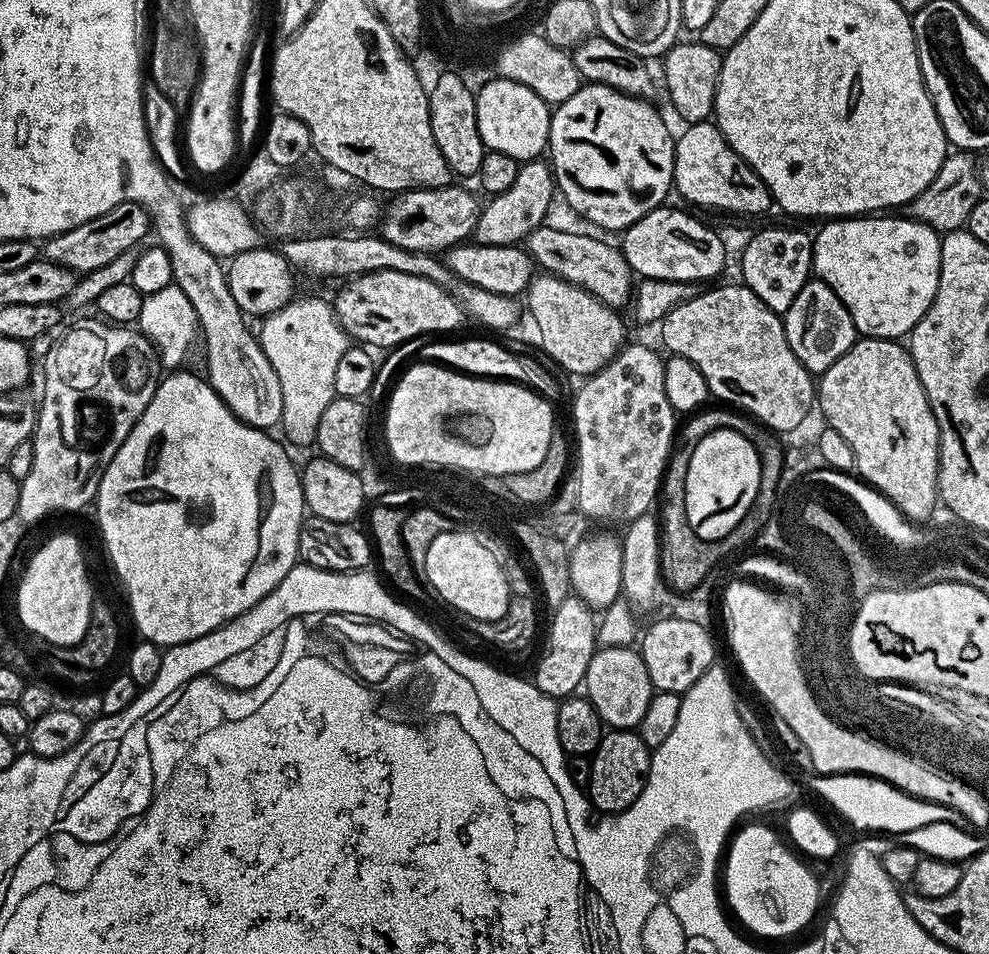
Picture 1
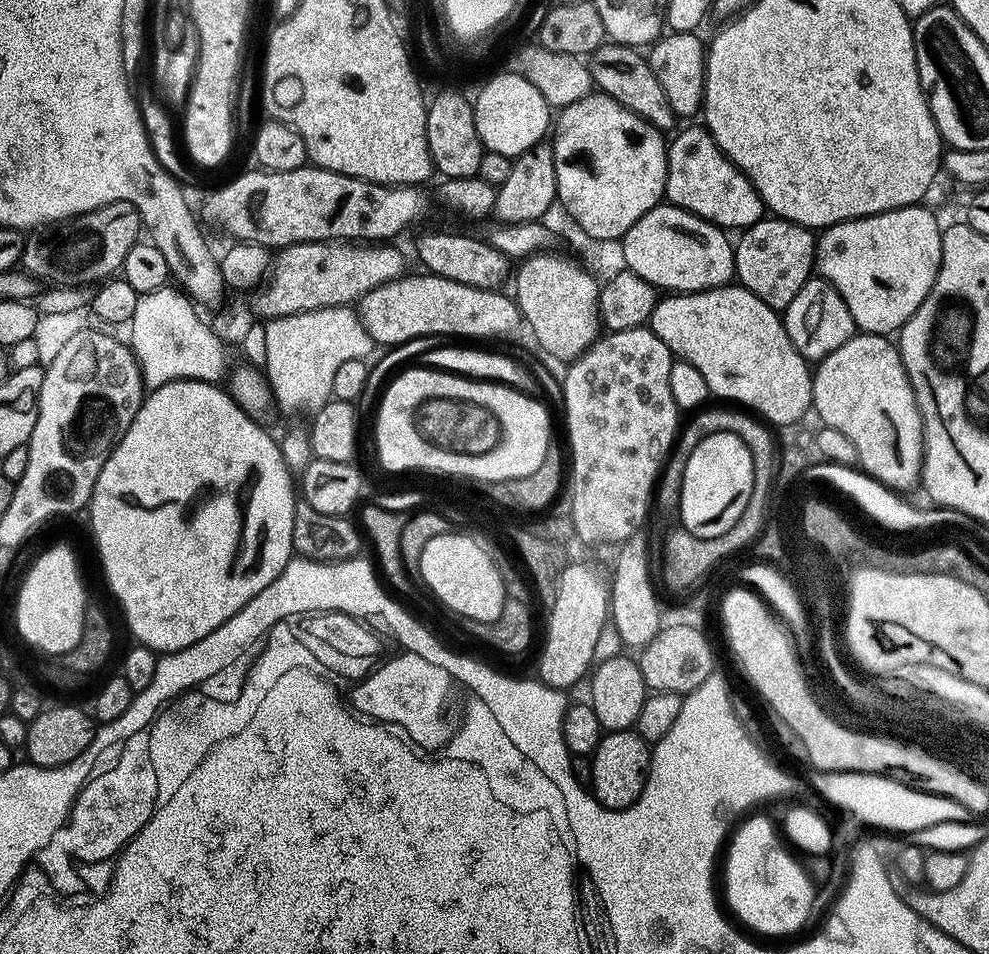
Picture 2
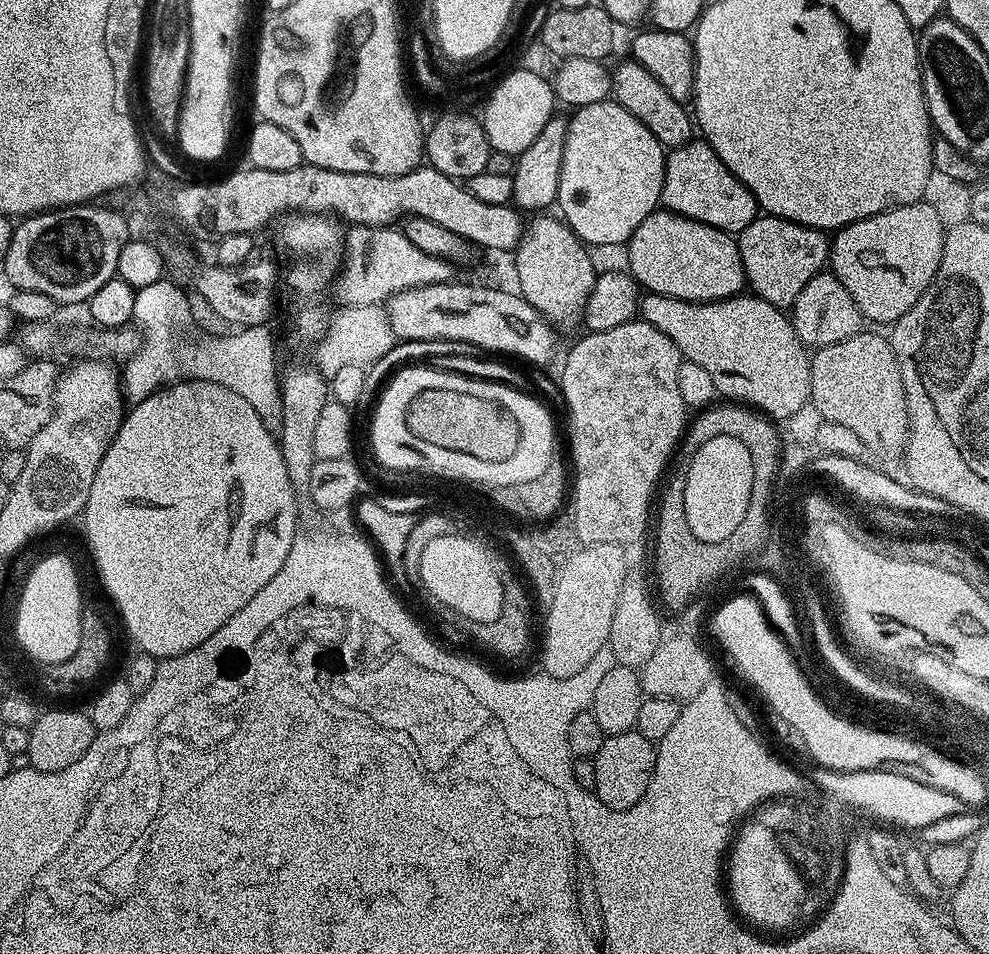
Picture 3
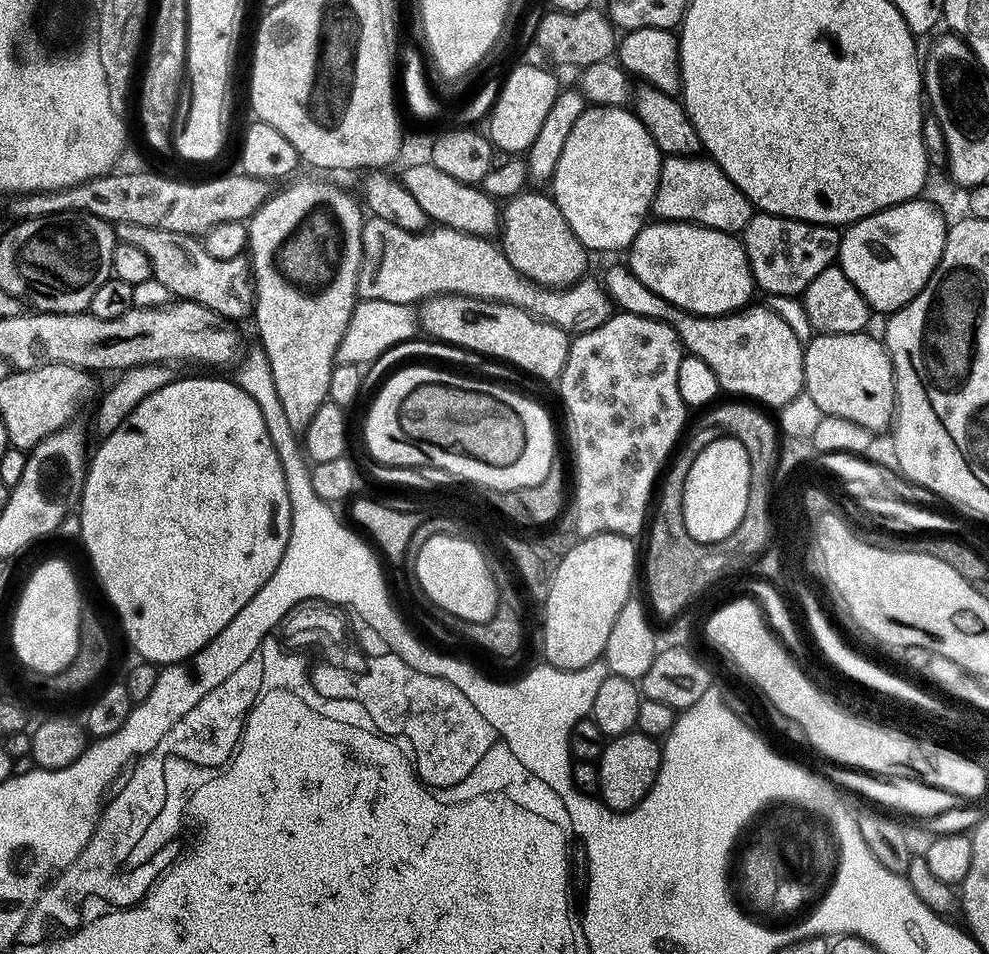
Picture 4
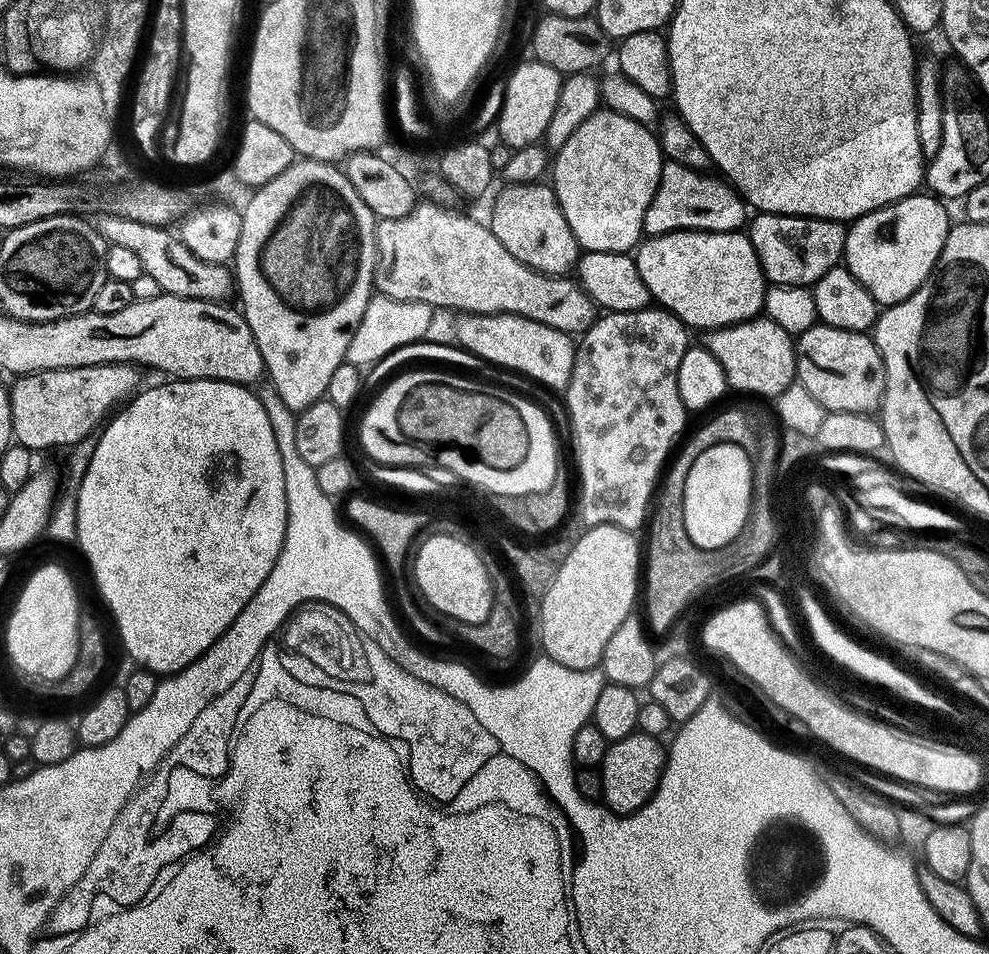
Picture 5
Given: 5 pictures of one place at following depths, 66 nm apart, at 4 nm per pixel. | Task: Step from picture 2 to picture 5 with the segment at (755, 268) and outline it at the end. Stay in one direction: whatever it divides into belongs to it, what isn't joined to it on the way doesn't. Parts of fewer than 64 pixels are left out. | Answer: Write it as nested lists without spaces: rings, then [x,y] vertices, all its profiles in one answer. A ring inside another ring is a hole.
[[[772,212],[757,213],[748,224],[751,244],[758,254],[765,279],[771,285],[811,287],[826,271],[835,268],[843,259],[847,227],[839,220],[814,219],[812,216],[775,215]]]

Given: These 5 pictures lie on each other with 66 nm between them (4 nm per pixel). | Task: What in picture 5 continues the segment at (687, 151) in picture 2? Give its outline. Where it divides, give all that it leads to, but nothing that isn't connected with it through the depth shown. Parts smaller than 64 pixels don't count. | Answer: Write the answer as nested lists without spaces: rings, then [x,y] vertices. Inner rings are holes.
[[[666,162],[662,166],[658,190],[654,190],[650,206],[646,206],[644,236],[661,236],[667,232],[741,231],[750,216],[744,197],[719,175],[712,175],[708,172],[695,172],[681,164]]]

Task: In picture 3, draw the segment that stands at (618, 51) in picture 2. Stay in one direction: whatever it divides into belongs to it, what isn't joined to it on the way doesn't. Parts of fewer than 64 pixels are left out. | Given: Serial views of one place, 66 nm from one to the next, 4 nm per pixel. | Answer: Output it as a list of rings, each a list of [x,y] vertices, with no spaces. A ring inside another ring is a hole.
[[[625,58],[616,69],[612,68],[610,73],[616,103],[634,114],[634,118],[638,118],[638,122],[642,122],[642,126],[646,126],[646,130],[650,130],[650,134],[654,134],[654,138],[658,138],[658,142],[663,144],[665,149],[677,148],[693,139],[693,113],[689,109],[687,112],[681,101],[670,98],[670,93],[662,86],[662,82],[658,82],[658,78],[654,78],[654,74],[646,70],[646,66],[634,59]]]

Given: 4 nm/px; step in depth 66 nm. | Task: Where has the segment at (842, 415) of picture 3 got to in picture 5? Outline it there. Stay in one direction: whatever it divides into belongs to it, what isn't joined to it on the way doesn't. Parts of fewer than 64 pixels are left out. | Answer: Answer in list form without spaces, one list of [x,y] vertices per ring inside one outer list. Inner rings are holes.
[[[815,323],[795,337],[796,380],[829,412],[877,411],[884,397],[884,363],[875,339],[868,332],[838,330]]]

